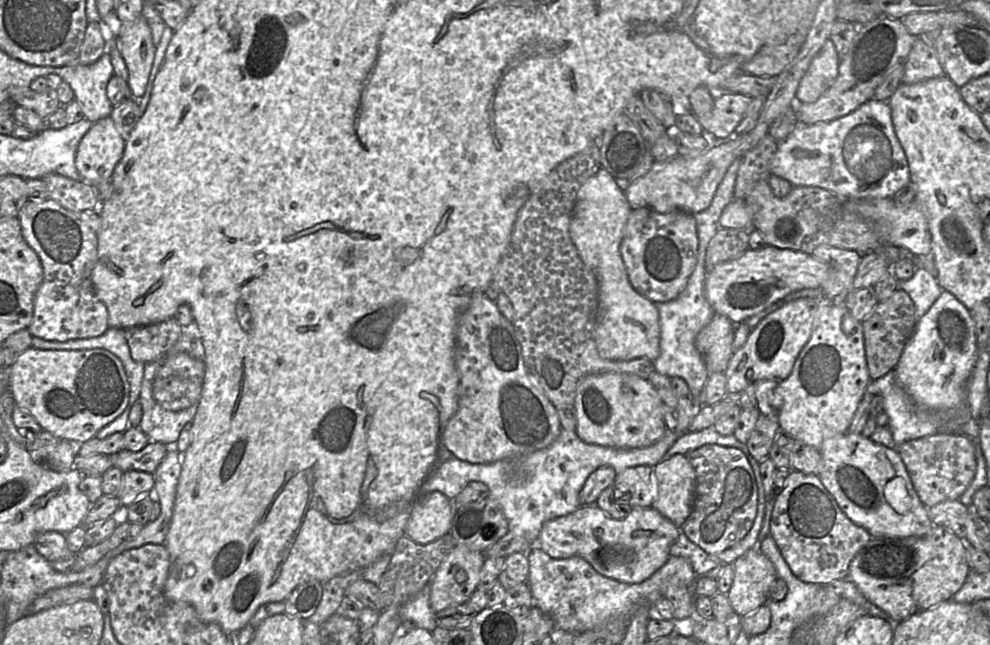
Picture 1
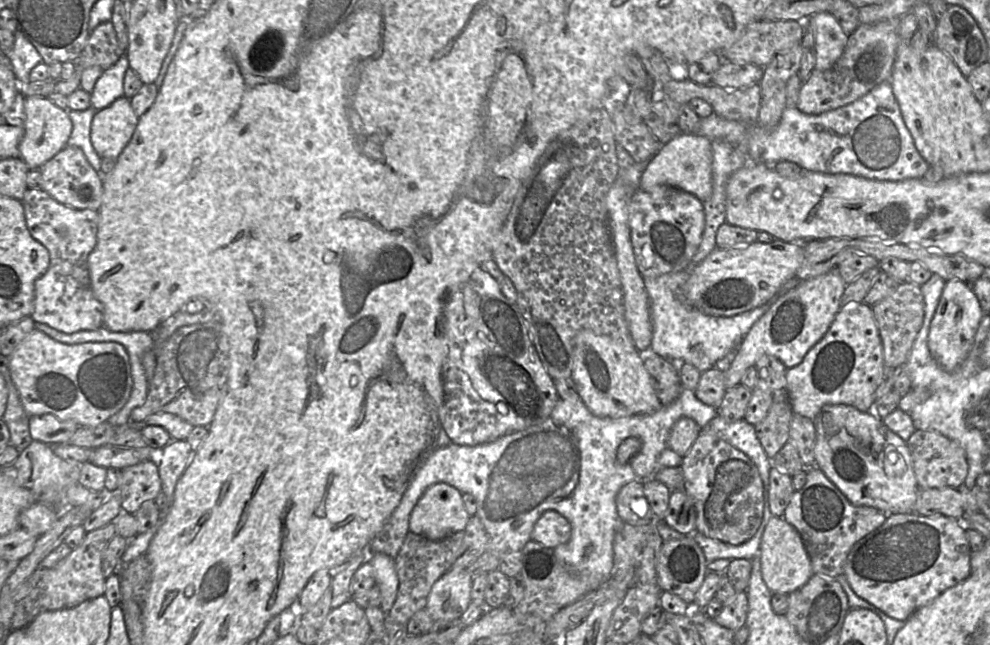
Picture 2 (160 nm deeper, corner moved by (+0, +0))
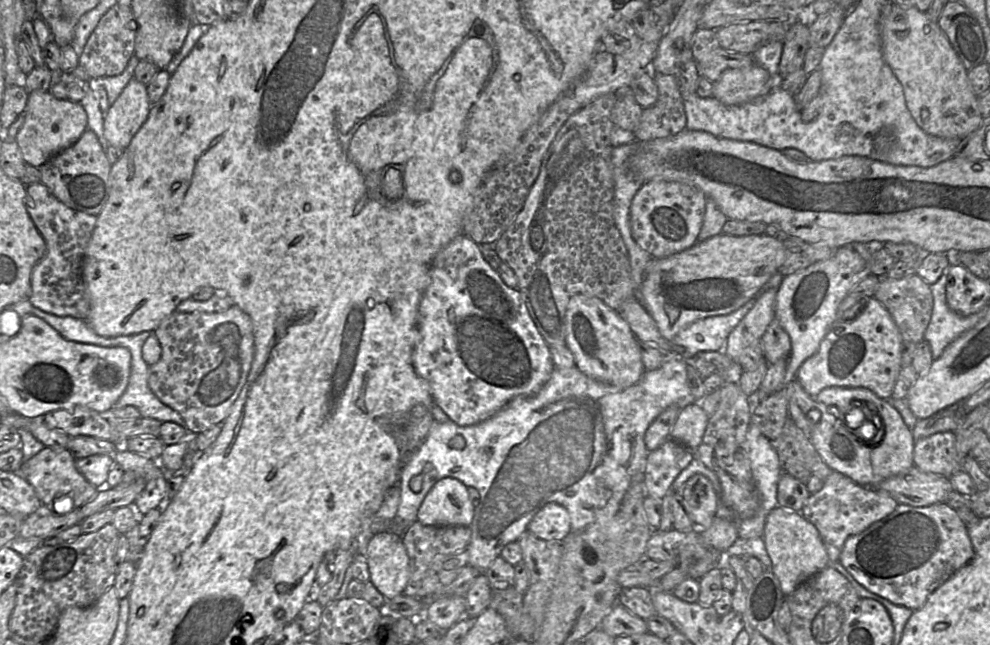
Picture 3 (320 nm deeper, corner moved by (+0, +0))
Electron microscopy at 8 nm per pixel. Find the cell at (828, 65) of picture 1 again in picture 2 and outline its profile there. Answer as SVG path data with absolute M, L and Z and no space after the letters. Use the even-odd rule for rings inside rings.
M821 12L811 16L810 24L815 38L814 70L828 70L841 57L848 36L830 12Z

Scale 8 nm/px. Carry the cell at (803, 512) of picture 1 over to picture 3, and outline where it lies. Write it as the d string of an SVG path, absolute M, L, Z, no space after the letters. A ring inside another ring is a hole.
M838 472L824 480L821 490L811 494L800 513L818 530L830 563L838 562L846 539L865 530L872 523L892 513L898 503L888 494L864 487Z

